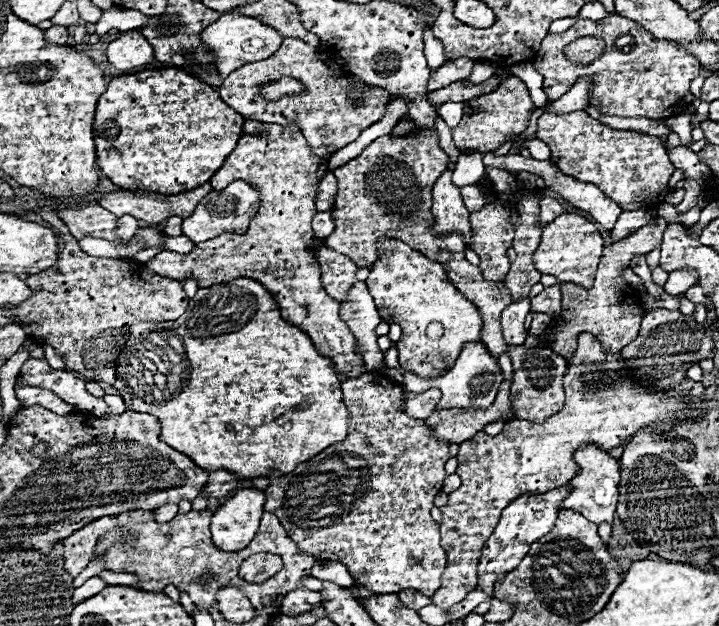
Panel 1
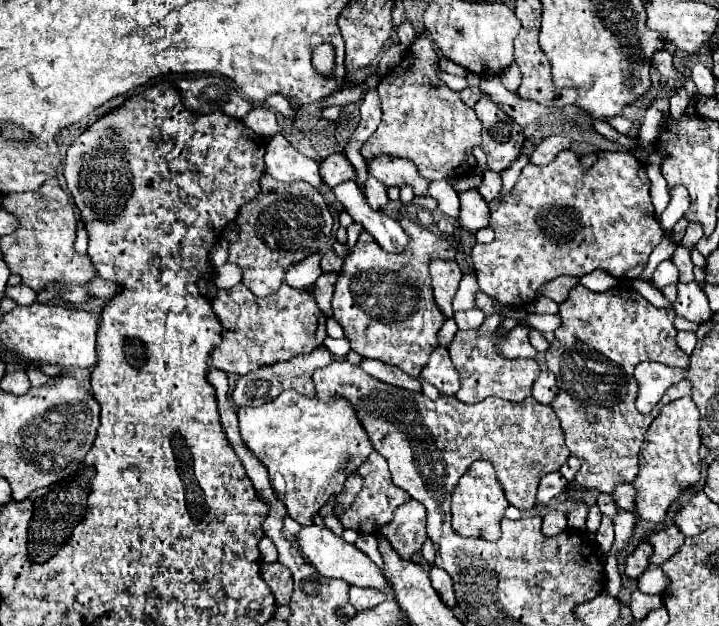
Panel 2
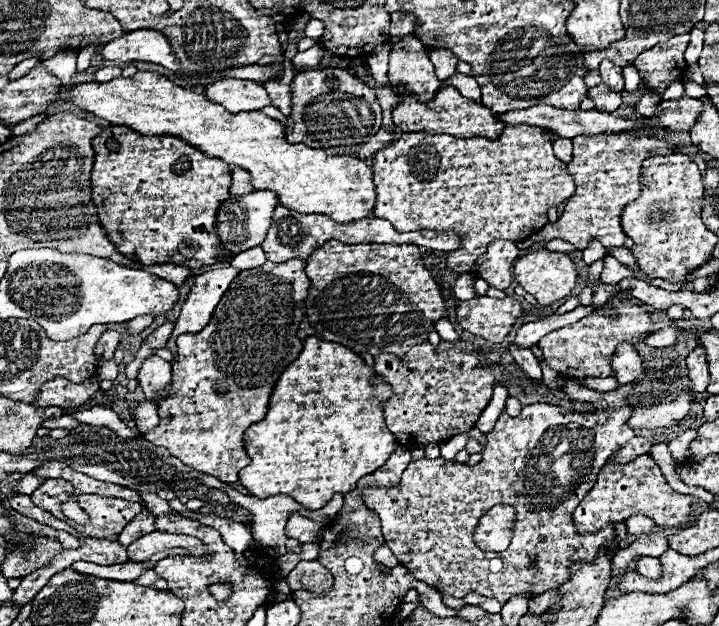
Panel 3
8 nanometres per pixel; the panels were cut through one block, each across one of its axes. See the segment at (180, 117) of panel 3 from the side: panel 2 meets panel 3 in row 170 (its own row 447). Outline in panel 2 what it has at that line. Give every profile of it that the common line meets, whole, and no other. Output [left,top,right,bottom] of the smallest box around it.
[238,390,374,526]

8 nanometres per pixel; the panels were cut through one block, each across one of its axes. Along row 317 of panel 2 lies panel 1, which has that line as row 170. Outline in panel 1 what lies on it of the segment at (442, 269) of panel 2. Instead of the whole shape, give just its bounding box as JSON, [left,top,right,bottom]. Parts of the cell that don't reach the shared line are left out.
[432,170,470,244]

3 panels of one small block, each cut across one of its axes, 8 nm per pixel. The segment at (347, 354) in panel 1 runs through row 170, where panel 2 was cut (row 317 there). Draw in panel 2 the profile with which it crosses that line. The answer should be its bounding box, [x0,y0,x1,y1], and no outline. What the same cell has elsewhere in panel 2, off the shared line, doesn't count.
[212,284,326,374]

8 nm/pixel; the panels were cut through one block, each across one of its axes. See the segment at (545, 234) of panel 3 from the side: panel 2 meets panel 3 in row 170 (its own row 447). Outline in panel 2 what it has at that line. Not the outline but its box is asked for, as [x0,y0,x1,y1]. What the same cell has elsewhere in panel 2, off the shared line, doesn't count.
[546,284,692,494]

